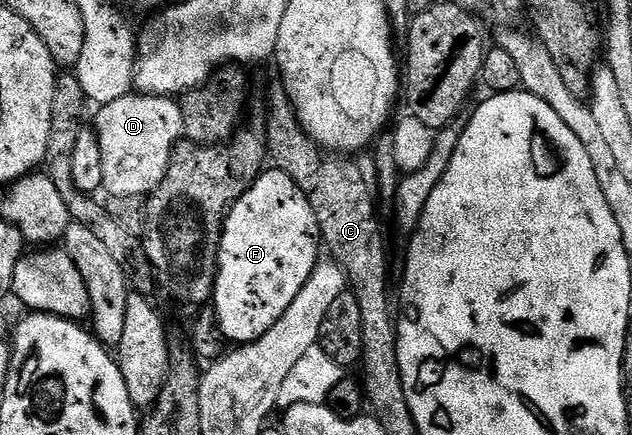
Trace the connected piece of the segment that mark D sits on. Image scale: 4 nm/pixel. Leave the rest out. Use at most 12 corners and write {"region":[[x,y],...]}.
{"region":[[180,101],[96,111],[106,195],[153,193],[185,133]]}

